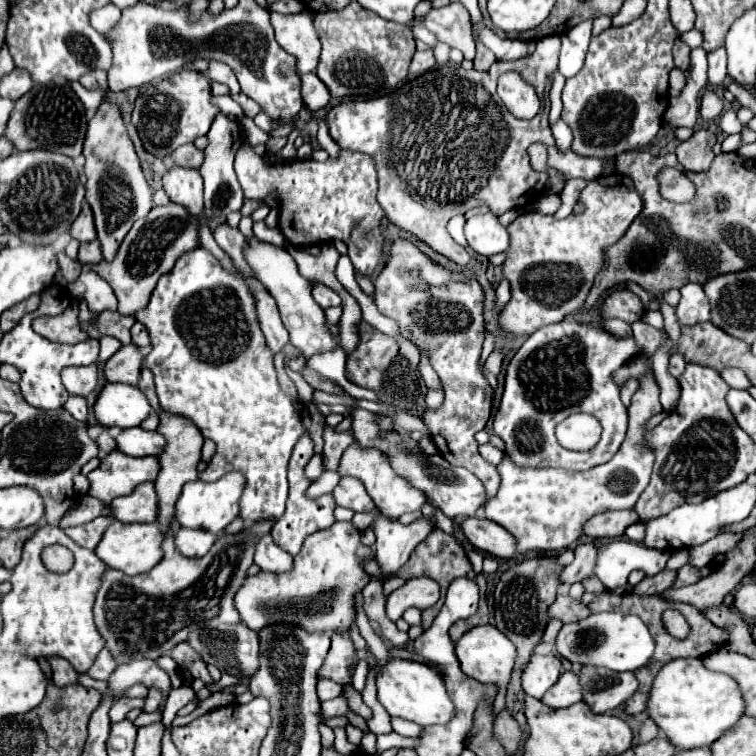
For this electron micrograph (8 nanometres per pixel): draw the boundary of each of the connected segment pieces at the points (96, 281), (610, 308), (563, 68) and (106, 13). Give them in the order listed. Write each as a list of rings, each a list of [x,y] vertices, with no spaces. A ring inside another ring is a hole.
[[[83,271],[77,277],[77,281],[67,285],[67,289],[73,295],[73,299],[87,301],[89,309],[95,313],[101,313],[105,309],[113,309],[113,311],[117,309],[117,299],[113,295],[113,289],[93,271]]]
[[[623,289],[623,291],[615,291],[611,293],[605,303],[603,303],[603,317],[609,319],[609,317],[619,317],[627,323],[633,323],[637,319],[643,317],[643,305],[641,305],[641,299],[631,293],[629,289]]]
[[[587,19],[561,35],[563,47],[561,47],[559,71],[565,77],[573,77],[583,67],[587,47],[591,41],[591,25],[593,25],[593,19]]]
[[[115,5],[109,7],[101,7],[101,11],[93,11],[91,15],[91,23],[93,27],[109,41],[109,33],[117,27],[117,23],[121,21],[121,9]]]

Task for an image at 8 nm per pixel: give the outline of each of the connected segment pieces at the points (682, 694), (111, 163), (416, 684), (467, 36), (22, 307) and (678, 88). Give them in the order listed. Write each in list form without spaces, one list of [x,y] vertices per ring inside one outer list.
[[[673,659],[653,681],[647,713],[677,749],[695,749],[713,745],[729,731],[745,715],[745,699],[735,679],[707,669],[703,659]]]
[[[105,101],[95,117],[89,121],[87,137],[83,143],[85,155],[85,175],[87,175],[87,203],[95,215],[95,227],[103,247],[103,257],[113,259],[123,237],[129,233],[131,225],[145,217],[153,209],[153,189],[147,183],[139,157],[135,153],[133,141],[129,139],[127,127],[123,123],[121,107],[113,101]]]
[[[391,659],[377,675],[377,699],[391,717],[401,717],[421,727],[445,725],[455,717],[455,705],[447,695],[445,683],[439,673],[417,661]]]
[[[451,3],[441,9],[431,9],[425,17],[425,25],[437,35],[441,43],[459,49],[465,59],[475,57],[475,41],[471,31],[469,13],[461,3]]]
[[[33,293],[33,295],[31,295],[31,303],[17,303],[17,305],[13,305],[11,309],[7,309],[7,311],[1,315],[1,329],[3,329],[3,331],[13,329],[13,327],[21,321],[21,317],[23,317],[25,313],[35,311],[35,309],[39,307],[39,303],[41,303],[41,293]]]
[[[673,69],[669,75],[669,95],[679,95],[685,89],[685,75],[679,69]]]

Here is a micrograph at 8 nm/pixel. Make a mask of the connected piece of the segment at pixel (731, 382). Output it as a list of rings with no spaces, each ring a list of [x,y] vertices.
[[[723,369],[721,377],[733,389],[749,389],[751,387],[751,381],[747,379],[747,375],[741,369]]]

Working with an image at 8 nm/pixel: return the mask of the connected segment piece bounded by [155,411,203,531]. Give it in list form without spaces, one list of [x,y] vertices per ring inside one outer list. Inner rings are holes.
[[[163,411],[159,417],[161,417],[161,423],[159,423],[157,431],[167,439],[167,445],[165,445],[165,451],[157,457],[159,465],[161,465],[161,471],[159,471],[159,477],[155,481],[155,489],[157,489],[157,495],[159,495],[159,523],[165,531],[169,527],[169,519],[173,519],[173,515],[175,515],[175,501],[179,499],[181,487],[185,483],[197,479],[197,463],[201,461],[203,435],[185,417],[169,415],[167,411]]]

